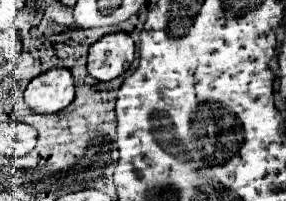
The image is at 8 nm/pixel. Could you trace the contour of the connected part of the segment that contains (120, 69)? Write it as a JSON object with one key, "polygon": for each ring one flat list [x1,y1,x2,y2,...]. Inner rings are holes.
{"polygon":[[110,30,90,46,88,74,100,82,122,76,134,60,134,42,122,30]]}

